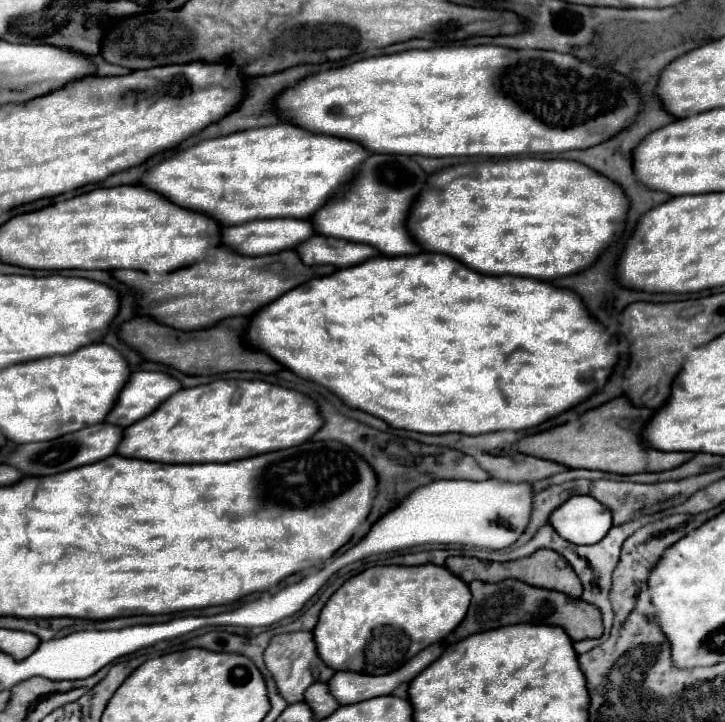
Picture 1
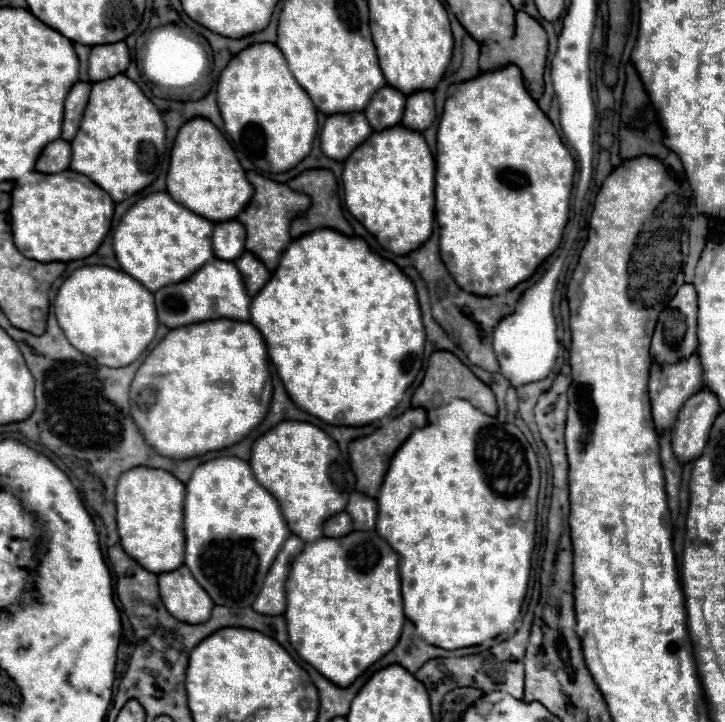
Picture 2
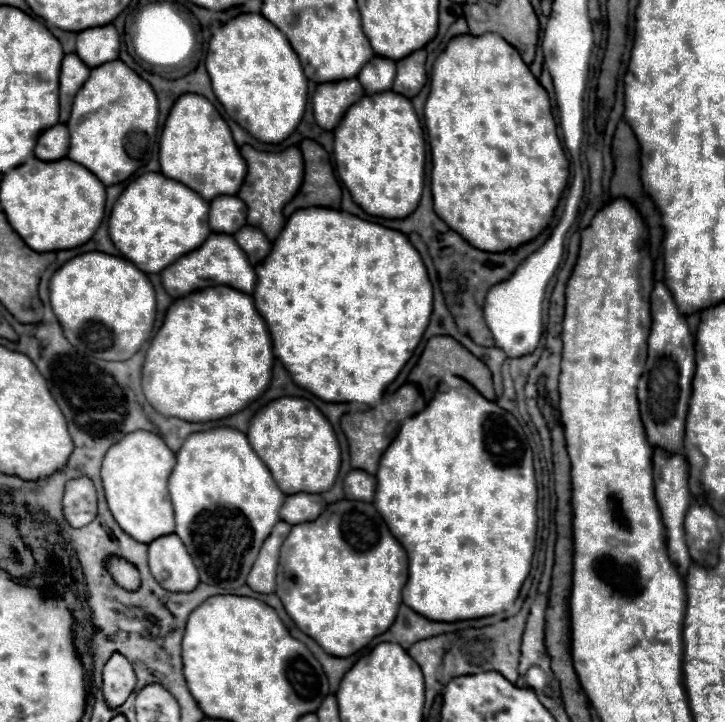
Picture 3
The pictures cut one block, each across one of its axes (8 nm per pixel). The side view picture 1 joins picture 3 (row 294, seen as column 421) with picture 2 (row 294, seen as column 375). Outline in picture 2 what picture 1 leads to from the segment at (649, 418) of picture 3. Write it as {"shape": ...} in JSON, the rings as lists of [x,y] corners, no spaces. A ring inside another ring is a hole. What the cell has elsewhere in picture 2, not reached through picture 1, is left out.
{"shape":[[[682,284],[678,288],[676,296],[670,300],[670,304],[662,310],[658,316],[658,324],[652,336],[652,358],[658,358],[658,362],[678,362],[688,358],[696,350],[696,316],[698,316],[698,294],[694,284]]]}

